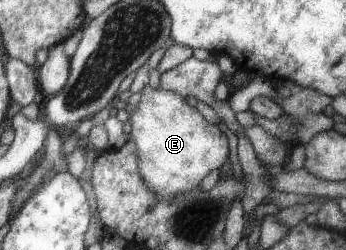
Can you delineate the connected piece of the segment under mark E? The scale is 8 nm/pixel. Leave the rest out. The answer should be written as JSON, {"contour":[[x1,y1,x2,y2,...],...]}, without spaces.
{"contour":[[146,84,141,91,139,104,132,112,130,123,132,123,130,137,138,149,139,172,142,173,147,186,159,198,172,197,198,187,198,183,208,173,214,169,220,170,220,167,226,163,228,141,226,141,224,131,220,131,216,124,209,123,204,119,196,107,190,107,176,92,160,88,153,89,149,84]]}

